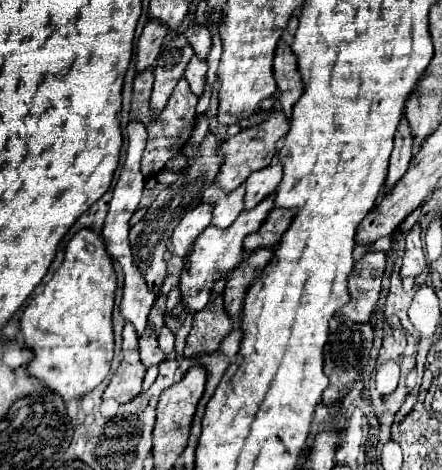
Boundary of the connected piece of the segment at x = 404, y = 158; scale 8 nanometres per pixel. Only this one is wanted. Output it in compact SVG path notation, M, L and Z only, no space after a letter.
M403 118L397 134L395 134L395 148L389 160L389 174L385 180L385 194L389 194L391 186L395 186L395 182L401 180L401 176L407 172L407 166L413 158L413 142L411 142L411 130L407 126L407 120Z

